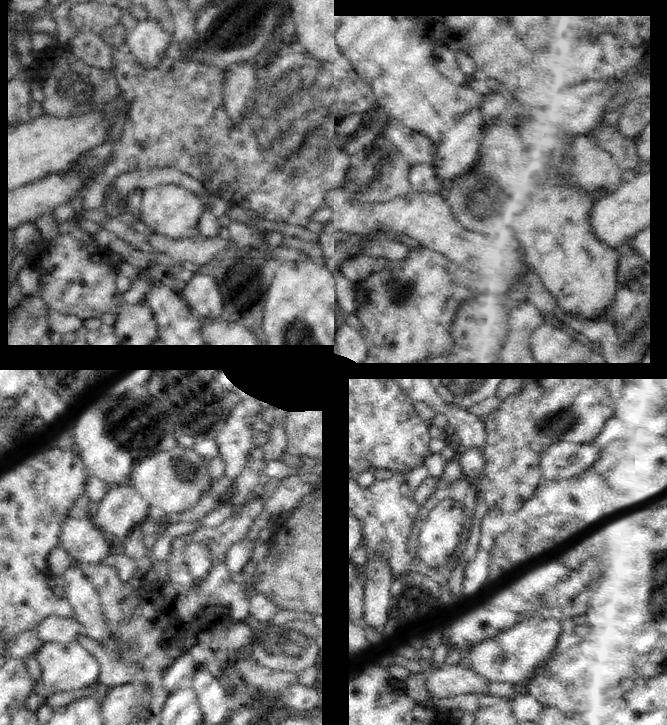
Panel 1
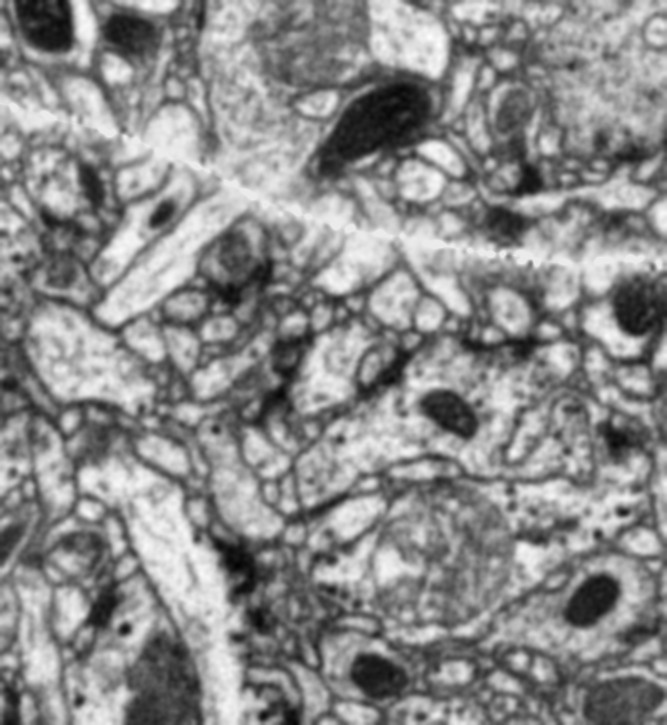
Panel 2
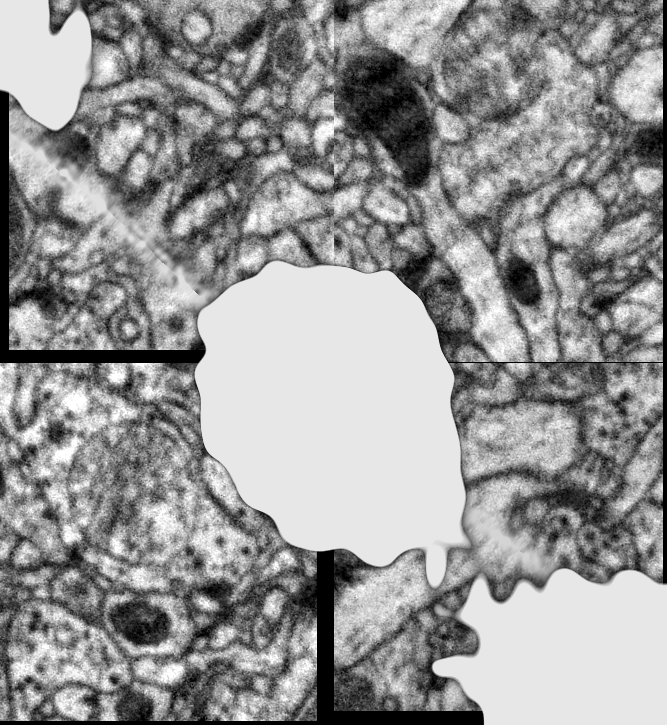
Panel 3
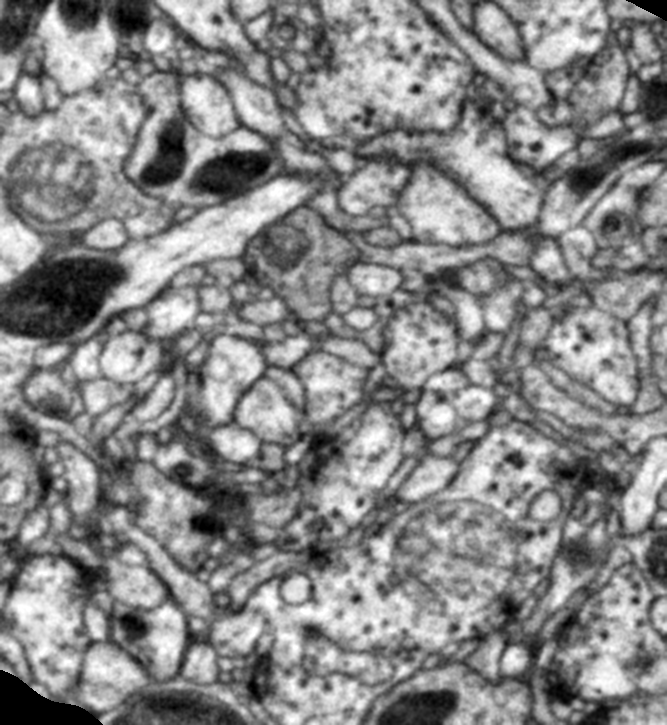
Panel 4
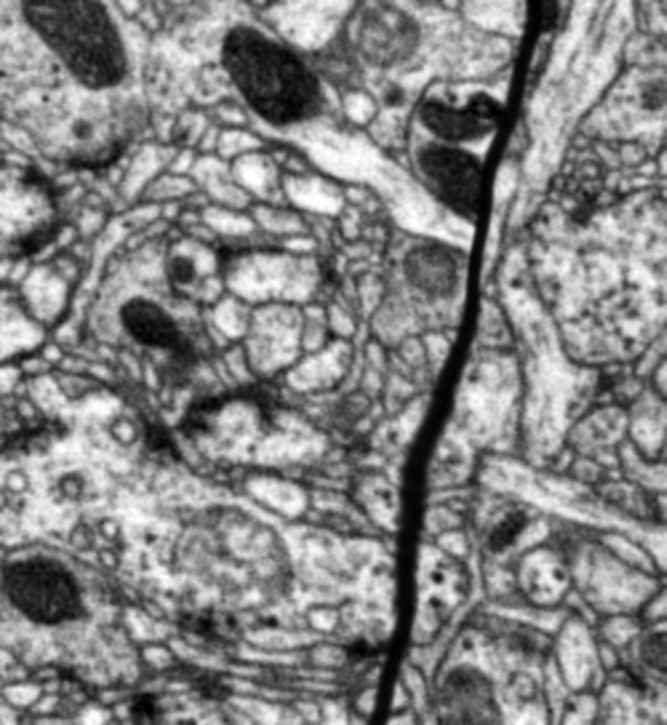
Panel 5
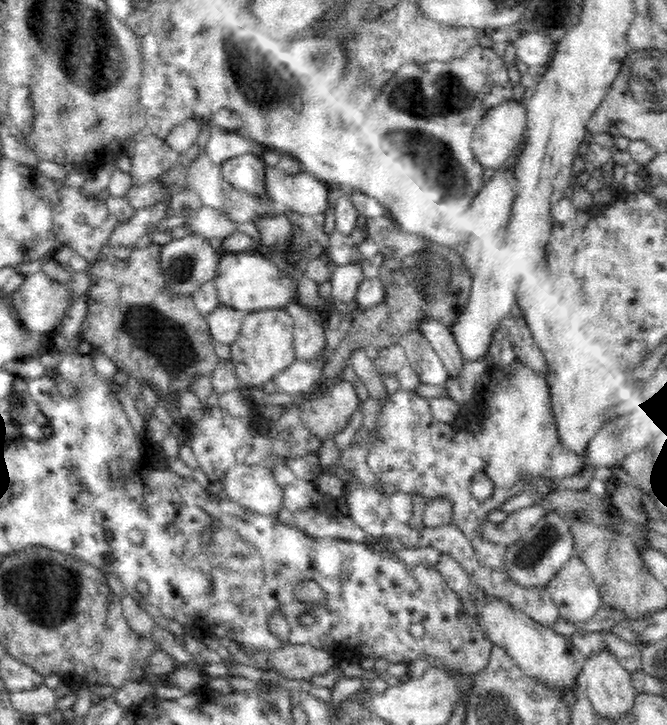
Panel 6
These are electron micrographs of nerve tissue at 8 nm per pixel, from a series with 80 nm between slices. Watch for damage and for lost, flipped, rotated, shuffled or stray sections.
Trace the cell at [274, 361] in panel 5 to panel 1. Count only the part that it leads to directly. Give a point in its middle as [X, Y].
[64, 668]

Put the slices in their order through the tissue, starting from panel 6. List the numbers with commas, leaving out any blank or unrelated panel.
6, 5, 4, 3, 2, 1

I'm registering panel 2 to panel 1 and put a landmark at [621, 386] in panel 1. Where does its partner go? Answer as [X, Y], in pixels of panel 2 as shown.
[647, 554]

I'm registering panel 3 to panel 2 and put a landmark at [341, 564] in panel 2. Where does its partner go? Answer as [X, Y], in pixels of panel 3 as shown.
[221, 543]

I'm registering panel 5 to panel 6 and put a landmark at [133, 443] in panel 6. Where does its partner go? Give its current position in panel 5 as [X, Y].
[137, 438]

